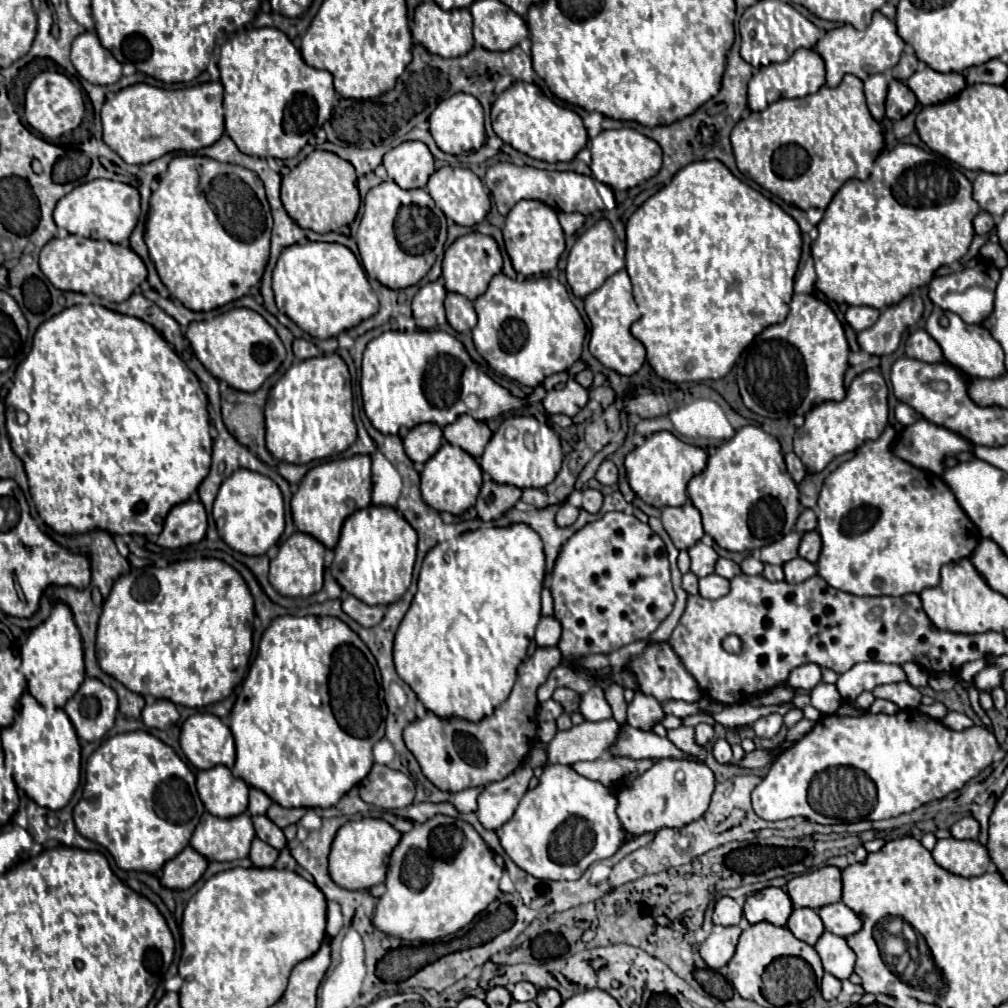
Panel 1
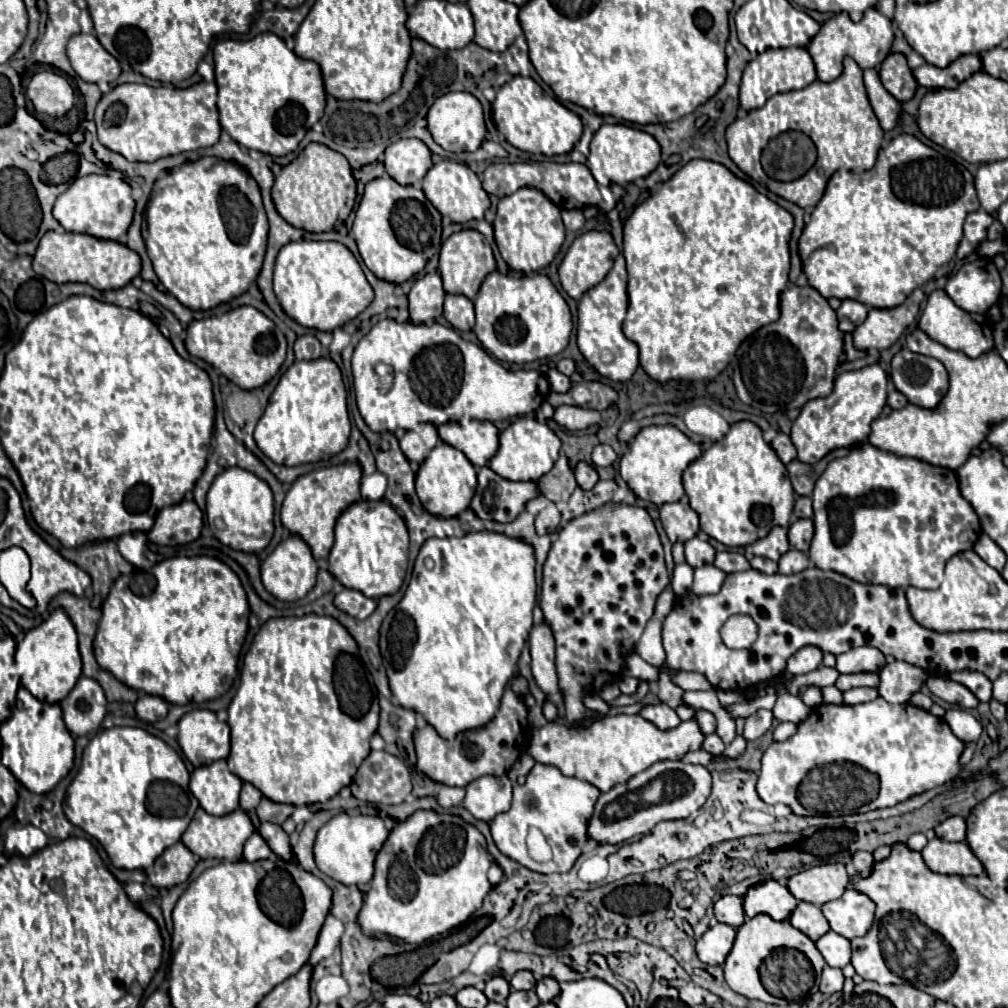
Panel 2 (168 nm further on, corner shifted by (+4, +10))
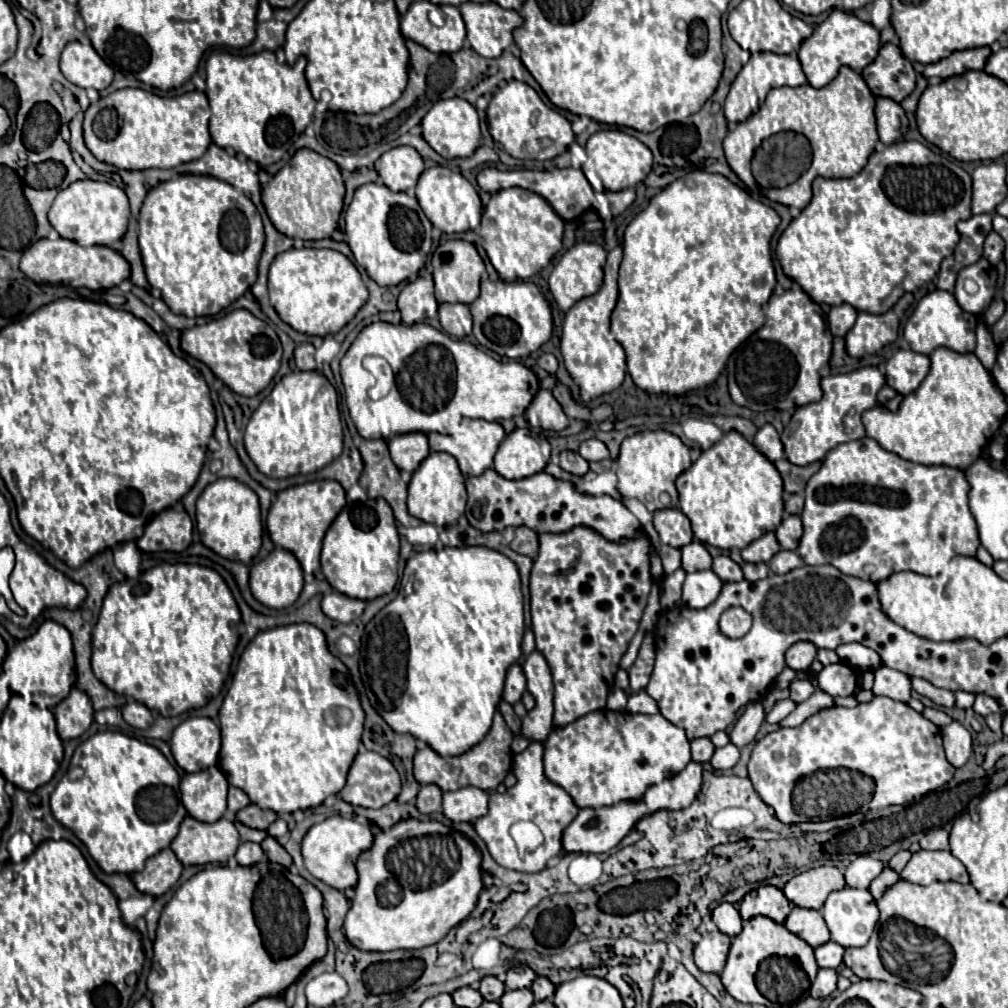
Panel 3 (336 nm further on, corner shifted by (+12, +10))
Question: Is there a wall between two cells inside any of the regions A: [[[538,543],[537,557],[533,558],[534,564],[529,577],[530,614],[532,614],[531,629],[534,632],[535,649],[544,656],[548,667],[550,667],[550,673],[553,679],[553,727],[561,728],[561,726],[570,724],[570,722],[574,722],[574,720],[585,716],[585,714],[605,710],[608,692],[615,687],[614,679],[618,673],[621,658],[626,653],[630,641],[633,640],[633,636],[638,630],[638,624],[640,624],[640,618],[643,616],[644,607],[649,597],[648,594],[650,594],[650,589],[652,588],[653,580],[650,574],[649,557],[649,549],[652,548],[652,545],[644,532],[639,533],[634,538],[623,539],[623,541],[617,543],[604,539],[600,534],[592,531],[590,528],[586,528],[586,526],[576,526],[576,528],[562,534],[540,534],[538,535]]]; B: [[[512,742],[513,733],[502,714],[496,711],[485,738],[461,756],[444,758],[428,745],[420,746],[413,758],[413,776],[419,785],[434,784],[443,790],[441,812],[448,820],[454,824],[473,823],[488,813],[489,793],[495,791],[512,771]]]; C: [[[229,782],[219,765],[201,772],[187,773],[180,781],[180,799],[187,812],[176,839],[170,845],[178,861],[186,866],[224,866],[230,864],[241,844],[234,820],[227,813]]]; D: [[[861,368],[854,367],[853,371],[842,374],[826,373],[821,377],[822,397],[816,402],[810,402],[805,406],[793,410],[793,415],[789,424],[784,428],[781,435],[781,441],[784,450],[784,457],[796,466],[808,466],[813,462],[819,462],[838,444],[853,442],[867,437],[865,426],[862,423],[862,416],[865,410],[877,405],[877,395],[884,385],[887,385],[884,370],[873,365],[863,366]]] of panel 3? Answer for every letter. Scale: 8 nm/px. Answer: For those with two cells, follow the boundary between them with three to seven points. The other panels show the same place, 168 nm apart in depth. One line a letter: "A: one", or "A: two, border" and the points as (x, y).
A: one
B: two, border (443, 792), (464, 786), (475, 786), (488, 793)
C: two, border (186, 815), (204, 822), (215, 821), (223, 816), (227, 817)
D: one

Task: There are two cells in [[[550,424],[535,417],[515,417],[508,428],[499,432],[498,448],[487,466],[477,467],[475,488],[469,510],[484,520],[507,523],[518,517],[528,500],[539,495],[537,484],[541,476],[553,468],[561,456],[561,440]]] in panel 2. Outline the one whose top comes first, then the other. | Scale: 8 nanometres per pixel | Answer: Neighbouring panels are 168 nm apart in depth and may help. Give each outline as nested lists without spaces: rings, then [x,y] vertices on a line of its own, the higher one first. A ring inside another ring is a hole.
[[[515,417],[508,428],[499,432],[498,448],[488,461],[489,468],[498,476],[512,481],[532,481],[536,483],[541,476],[553,468],[554,462],[561,456],[561,440],[550,424],[535,417]]]
[[[489,466],[477,467],[475,488],[469,510],[484,520],[507,523],[518,517],[528,500],[539,495],[532,481],[506,480],[495,474]]]

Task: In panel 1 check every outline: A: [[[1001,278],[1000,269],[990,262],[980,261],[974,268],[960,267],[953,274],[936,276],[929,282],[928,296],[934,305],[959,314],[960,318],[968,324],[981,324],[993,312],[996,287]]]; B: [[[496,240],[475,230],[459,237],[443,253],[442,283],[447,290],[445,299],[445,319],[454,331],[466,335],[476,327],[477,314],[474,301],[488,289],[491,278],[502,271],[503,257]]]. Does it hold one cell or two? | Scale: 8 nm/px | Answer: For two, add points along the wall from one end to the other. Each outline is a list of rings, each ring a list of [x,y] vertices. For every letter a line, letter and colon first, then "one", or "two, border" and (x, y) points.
A: one
B: two, border (447, 293), (449, 291), (461, 293), (472, 302)

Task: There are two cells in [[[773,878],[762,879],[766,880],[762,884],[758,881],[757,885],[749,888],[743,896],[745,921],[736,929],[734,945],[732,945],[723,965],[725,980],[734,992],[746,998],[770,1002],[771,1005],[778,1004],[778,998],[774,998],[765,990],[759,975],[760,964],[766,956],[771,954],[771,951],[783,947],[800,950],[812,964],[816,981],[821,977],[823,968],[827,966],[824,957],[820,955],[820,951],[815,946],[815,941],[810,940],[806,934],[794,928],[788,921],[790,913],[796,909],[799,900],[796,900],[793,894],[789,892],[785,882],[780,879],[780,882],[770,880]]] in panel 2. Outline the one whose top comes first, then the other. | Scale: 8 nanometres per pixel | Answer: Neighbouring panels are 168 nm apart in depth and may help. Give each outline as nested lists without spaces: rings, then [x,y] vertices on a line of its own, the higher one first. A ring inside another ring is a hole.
[[[766,877],[762,880],[766,882],[757,882],[743,896],[743,907],[745,917],[754,918],[758,914],[768,914],[773,920],[786,920],[790,913],[796,909],[799,900],[794,898],[789,892],[785,882],[779,879],[770,880],[774,877]]]
[[[758,914],[754,918],[745,917],[745,921],[736,929],[734,945],[732,945],[723,965],[724,977],[728,986],[746,998],[770,1002],[771,1005],[778,1004],[778,998],[774,998],[762,986],[759,967],[764,958],[771,954],[771,951],[783,947],[800,950],[812,964],[815,979],[818,981],[827,963],[816,948],[815,941],[810,940],[806,934],[794,928],[788,919],[777,921],[768,914]]]

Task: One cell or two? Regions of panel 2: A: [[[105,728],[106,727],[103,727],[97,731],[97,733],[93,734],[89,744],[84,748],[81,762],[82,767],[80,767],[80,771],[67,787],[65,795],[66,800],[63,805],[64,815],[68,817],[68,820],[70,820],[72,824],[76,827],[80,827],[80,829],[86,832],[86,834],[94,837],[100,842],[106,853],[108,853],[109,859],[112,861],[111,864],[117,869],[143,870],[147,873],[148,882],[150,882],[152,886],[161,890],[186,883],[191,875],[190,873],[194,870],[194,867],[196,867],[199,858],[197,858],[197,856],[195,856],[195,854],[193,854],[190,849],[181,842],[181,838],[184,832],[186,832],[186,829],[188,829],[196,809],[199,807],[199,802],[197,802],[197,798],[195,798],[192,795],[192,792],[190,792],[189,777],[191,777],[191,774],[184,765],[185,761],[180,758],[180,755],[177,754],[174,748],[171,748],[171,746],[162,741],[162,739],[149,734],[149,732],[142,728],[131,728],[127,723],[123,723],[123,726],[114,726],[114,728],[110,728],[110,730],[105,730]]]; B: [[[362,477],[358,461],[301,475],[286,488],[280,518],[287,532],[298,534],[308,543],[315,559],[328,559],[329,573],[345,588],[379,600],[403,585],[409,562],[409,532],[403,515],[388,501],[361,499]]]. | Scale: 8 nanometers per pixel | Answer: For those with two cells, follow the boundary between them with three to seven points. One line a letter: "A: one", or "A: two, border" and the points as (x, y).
A: two, border (180, 841), (178, 840), (168, 847), (146, 872)
B: two, border (360, 499), (350, 503), (336, 518), (334, 523), (334, 541), (327, 557)

